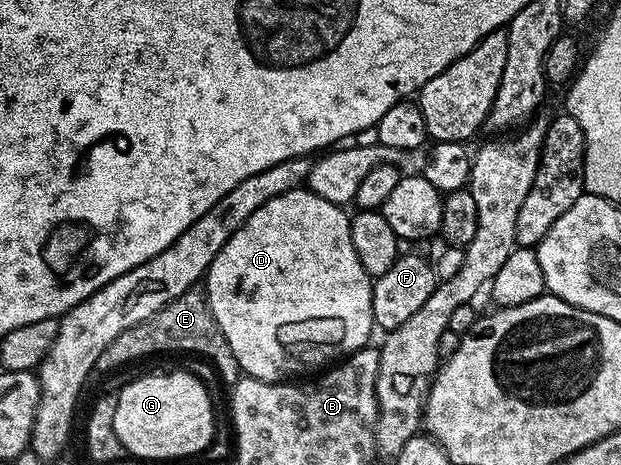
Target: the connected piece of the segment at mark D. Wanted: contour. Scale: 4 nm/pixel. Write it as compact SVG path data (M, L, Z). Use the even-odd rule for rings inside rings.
M298 190L283 192L277 198L265 202L265 206L261 206L249 218L245 218L245 222L241 222L241 226L237 226L237 230L233 230L233 234L229 234L225 246L221 246L217 258L210 266L210 276L209 299L214 304L217 318L225 330L225 338L229 338L229 346L233 346L233 354L239 363L240 373L247 380L256 380L259 384L295 382L326 369L332 362L339 362L355 355L366 345L363 343L366 342L367 335L371 332L371 323L376 323L377 320L371 293L373 273L361 262L357 250L353 250L353 242L349 242L346 211L340 205L329 202L325 198L310 196Z

